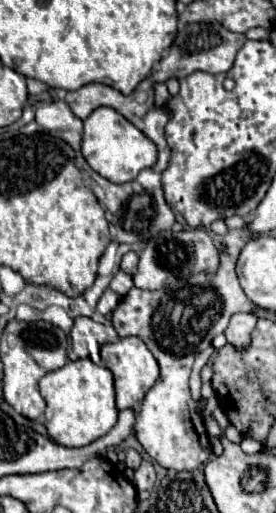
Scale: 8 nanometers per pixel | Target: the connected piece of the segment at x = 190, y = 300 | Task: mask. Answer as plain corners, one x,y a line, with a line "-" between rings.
222,253
220,267
212,275
202,271
200,275
190,275
188,279
182,279
176,285
172,285
168,289
158,289
158,291
142,291
142,289
134,287
112,311
112,323
114,323
116,333
120,337
138,335
146,343
146,347
152,351
152,355
156,357
156,361
160,365
160,379
148,391
142,407
138,409
138,419
136,419
134,429
136,429
136,437
142,443
142,447
146,449
146,453
164,469
194,471
202,461
208,461
208,457
212,453
208,433
204,427
204,419
198,411
200,403
192,401
192,397
190,397
188,377
190,377
190,369
194,363
194,355
198,355
200,351
210,347
212,339
218,333
224,333
230,317
240,311
254,311
254,303
244,295
234,267
236,267
236,261
228,253

